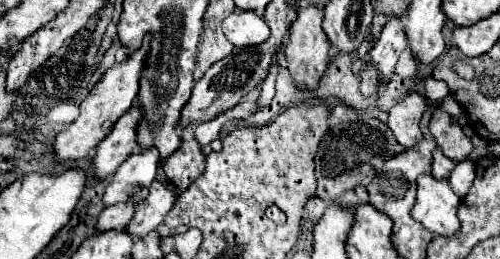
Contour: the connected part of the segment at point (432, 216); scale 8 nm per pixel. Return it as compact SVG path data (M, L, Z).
M425 173L417 179L417 201L411 211L413 219L421 221L433 235L449 237L459 229L457 207L461 199L453 193L447 179L435 179L433 173Z

